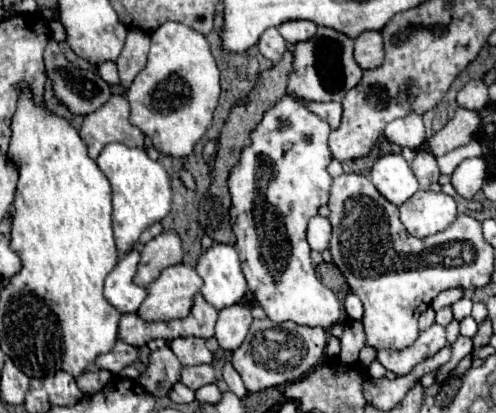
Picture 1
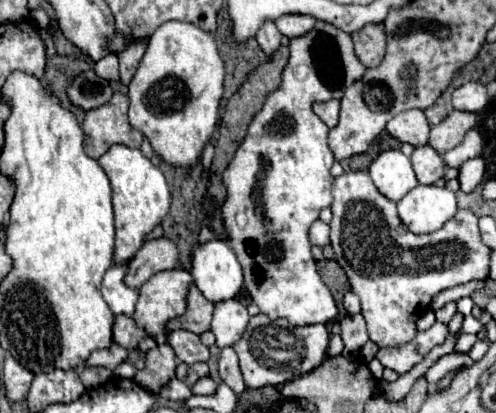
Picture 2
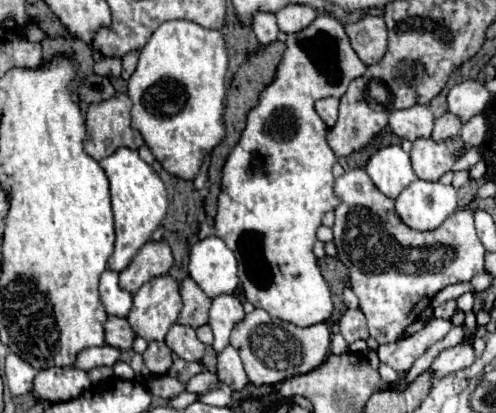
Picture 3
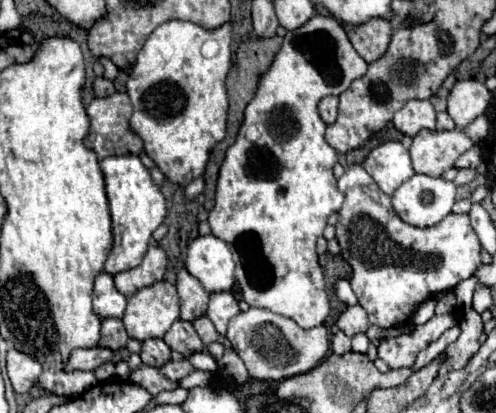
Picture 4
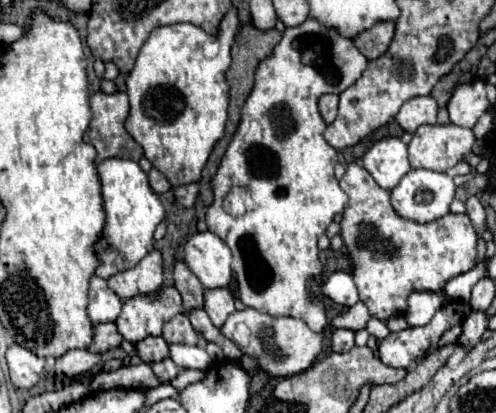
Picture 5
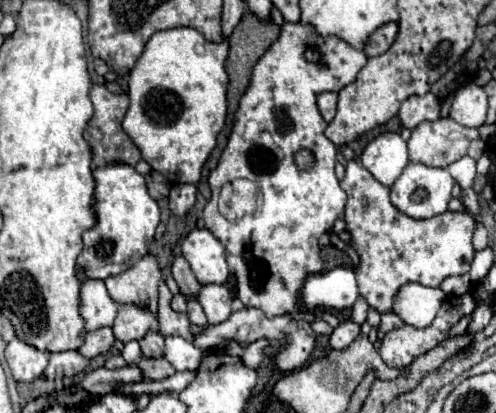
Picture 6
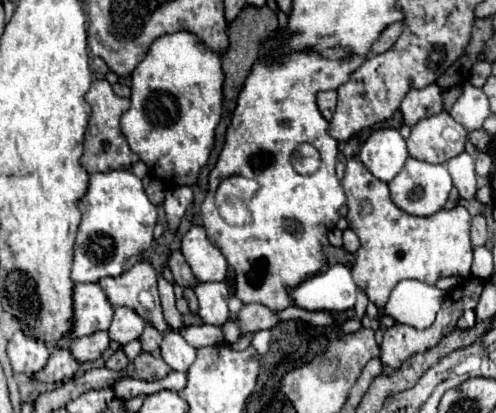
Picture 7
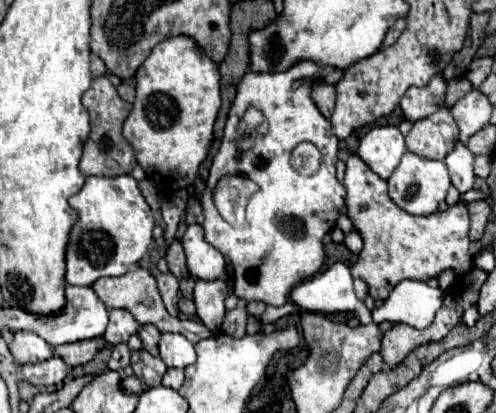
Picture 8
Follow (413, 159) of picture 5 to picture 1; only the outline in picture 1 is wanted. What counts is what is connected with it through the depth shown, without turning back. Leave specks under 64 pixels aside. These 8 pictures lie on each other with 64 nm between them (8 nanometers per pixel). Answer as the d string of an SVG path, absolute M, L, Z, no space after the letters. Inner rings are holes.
M416 152L410 166L412 166L412 172L414 172L414 176L422 188L428 188L430 184L438 182L438 178L440 178L436 158L428 152Z

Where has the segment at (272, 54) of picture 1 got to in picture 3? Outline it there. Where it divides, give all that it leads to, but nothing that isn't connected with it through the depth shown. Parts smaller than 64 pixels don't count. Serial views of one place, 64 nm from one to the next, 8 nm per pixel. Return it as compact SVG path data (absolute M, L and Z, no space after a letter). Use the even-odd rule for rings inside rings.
M262 12L256 14L252 30L254 30L254 34L256 34L256 38L262 46L278 40L278 26L276 26L276 16L274 14L262 14Z

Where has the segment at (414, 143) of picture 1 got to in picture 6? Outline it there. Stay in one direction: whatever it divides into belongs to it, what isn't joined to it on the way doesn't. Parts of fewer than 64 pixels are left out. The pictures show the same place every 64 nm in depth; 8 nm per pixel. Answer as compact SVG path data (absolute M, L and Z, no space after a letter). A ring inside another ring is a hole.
M432 92L424 96L410 96L406 102L402 102L398 116L404 128L414 130L420 122L432 122L440 118L440 100Z

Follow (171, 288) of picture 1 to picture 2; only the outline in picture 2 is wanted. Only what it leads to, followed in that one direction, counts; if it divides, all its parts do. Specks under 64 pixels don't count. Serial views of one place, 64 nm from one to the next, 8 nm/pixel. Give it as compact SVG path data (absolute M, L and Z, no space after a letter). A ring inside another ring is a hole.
M174 268L174 270L164 270L158 272L156 276L152 276L142 288L140 288L140 298L136 304L136 312L134 312L134 320L138 326L142 326L150 336L154 336L158 342L166 340L164 334L164 324L172 318L178 318L186 312L186 296L188 296L188 288L194 284L192 274L188 270L182 268Z

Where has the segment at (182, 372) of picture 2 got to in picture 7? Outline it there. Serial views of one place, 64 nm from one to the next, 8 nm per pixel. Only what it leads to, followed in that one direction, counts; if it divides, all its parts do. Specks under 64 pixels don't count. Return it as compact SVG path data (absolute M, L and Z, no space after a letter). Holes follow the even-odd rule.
M142 352L134 360L134 366L136 366L136 376L140 380L160 380L172 372L172 368L162 358L154 358L146 352Z

